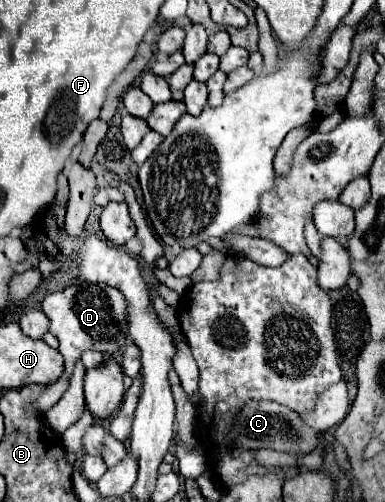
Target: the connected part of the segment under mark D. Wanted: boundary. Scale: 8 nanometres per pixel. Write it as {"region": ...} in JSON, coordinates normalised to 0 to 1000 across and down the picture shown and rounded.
{"region":[[[192,564],[192,568],[177,568],[161,580],[119,588],[114,600],[109,600],[109,620],[130,635],[130,663],[140,671],[151,671],[151,679],[156,679],[151,699],[166,707],[171,739],[140,767],[130,767],[88,799],[83,815],[99,827],[114,827],[166,787],[166,779],[177,775],[177,755],[187,747],[192,723],[208,715],[213,699],[249,695],[249,699],[291,707],[291,703],[312,699],[312,691],[322,691],[327,675],[332,675],[327,600],[322,600],[322,592],[317,592],[317,584],[306,576],[296,576],[296,572],[275,568],[275,564]]]}

